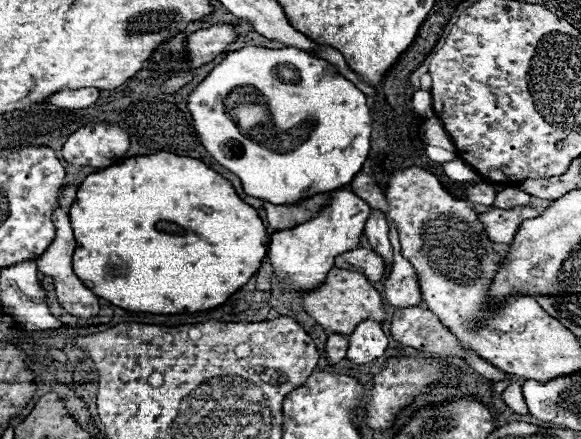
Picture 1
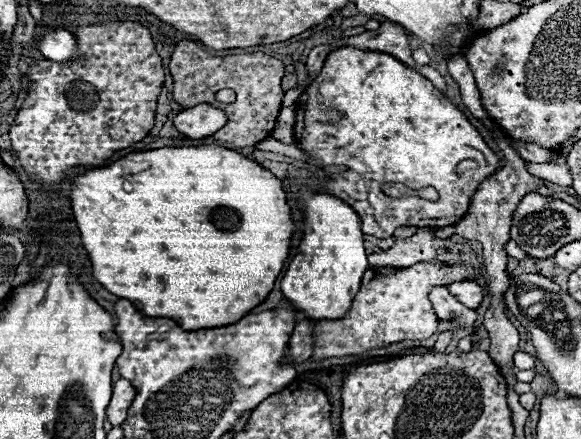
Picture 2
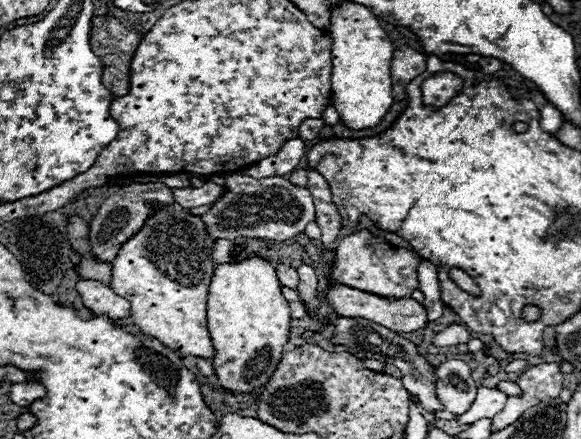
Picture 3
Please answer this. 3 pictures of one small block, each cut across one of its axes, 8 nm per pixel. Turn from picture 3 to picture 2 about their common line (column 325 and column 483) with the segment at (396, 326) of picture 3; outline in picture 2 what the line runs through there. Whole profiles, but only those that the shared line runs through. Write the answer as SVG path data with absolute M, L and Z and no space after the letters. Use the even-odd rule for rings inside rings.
M462 280L462 282L454 282L448 286L448 290L452 292L452 296L458 300L458 302L476 310L483 302L484 290L476 282L472 280Z

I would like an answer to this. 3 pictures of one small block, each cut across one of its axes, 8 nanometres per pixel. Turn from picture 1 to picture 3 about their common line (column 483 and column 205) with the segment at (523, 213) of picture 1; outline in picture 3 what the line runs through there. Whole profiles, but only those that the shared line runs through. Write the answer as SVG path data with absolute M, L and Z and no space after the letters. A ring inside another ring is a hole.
M228 172L226 176L228 192L222 200L218 200L206 214L202 214L208 232L212 238L268 238L268 240L288 240L298 232L304 232L306 224L314 220L314 202L312 194L306 188L292 186L282 176L270 178L252 178L240 176L238 172Z

